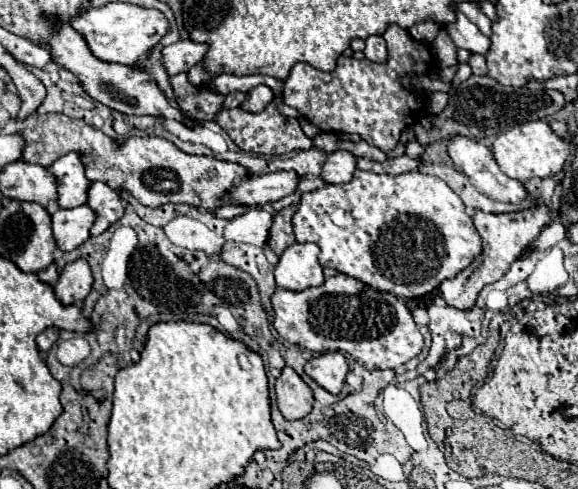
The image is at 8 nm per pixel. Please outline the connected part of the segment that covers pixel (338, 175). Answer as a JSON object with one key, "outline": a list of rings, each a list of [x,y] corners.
{"outline":[[[334,151],[328,155],[324,167],[322,167],[322,177],[328,183],[348,183],[354,177],[356,171],[356,155],[350,151]]]}

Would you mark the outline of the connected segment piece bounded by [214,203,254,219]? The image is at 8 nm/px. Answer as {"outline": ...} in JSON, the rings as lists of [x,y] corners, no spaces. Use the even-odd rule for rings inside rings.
{"outline":[[[226,203],[224,207],[216,209],[214,215],[216,215],[216,217],[224,217],[224,219],[232,219],[232,217],[242,215],[242,213],[246,213],[246,211],[252,211],[252,209],[254,209],[254,207],[248,207],[248,205],[232,205],[232,203]]]}

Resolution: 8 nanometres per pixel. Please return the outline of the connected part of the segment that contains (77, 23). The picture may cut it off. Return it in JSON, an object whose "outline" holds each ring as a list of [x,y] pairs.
{"outline":[[[108,3],[104,7],[92,7],[72,21],[72,27],[80,31],[90,51],[108,63],[136,65],[152,55],[152,49],[168,33],[170,23],[158,9],[146,9],[132,3]]]}

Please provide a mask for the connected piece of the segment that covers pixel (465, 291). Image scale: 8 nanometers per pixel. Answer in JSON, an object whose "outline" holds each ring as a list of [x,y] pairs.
{"outline":[[[532,205],[532,209],[516,213],[474,211],[474,225],[482,237],[482,253],[472,261],[472,265],[462,269],[454,279],[440,283],[440,293],[446,299],[446,303],[456,309],[470,309],[476,303],[476,297],[482,291],[482,287],[504,277],[510,265],[524,255],[530,243],[552,223],[554,217],[558,217],[558,213],[552,211],[548,205]]]}

